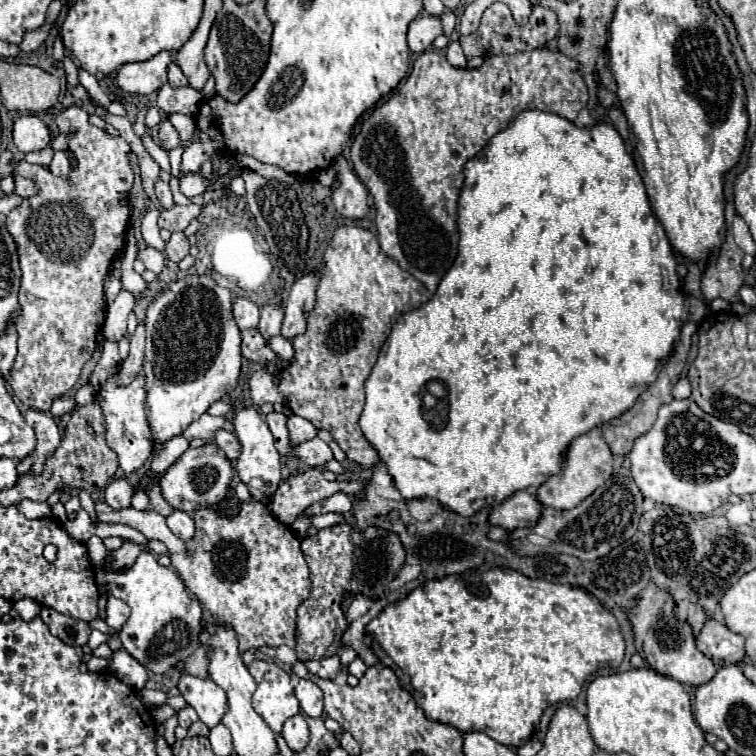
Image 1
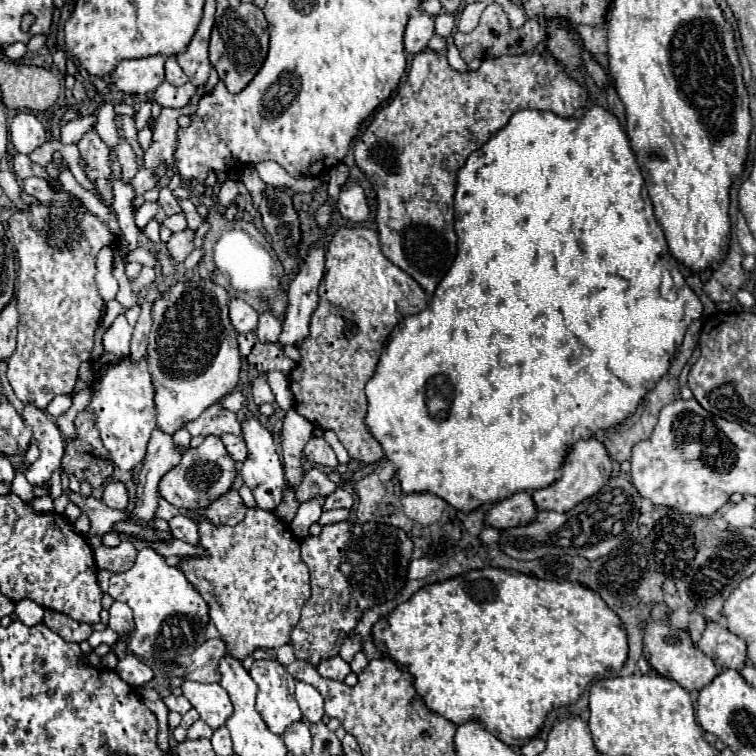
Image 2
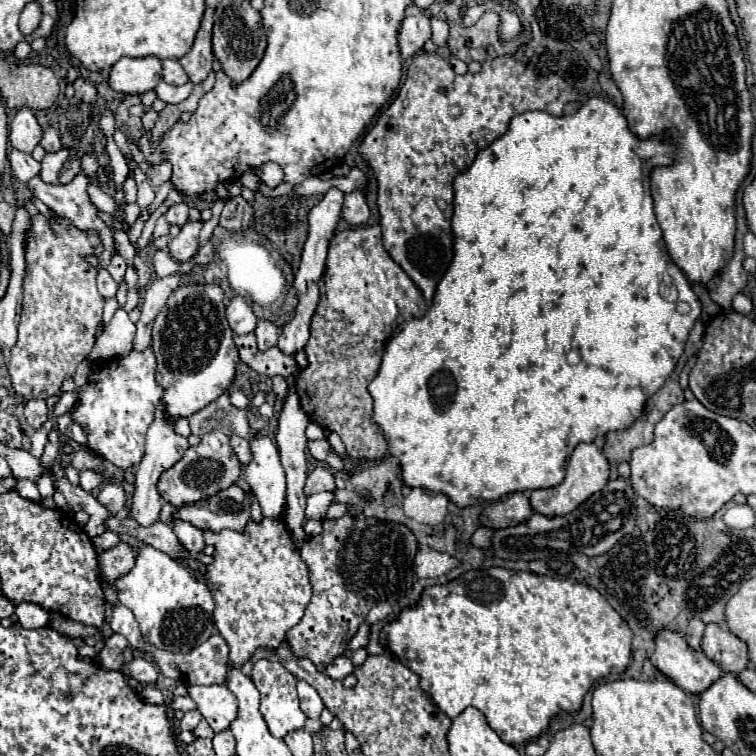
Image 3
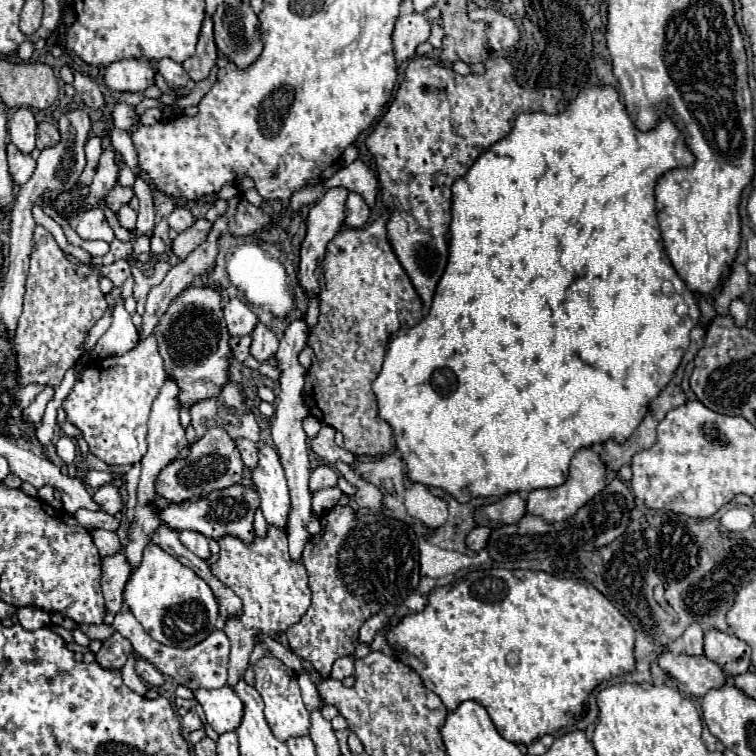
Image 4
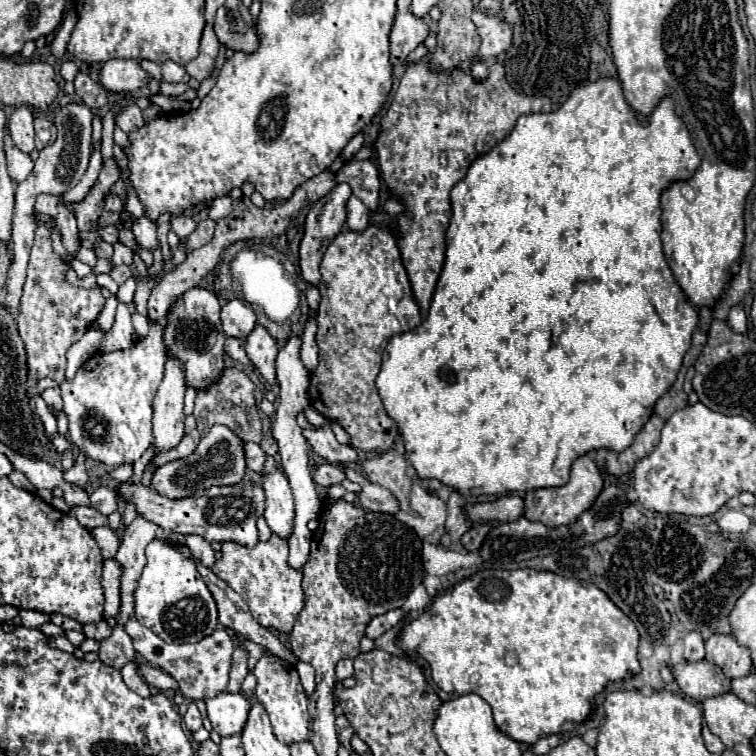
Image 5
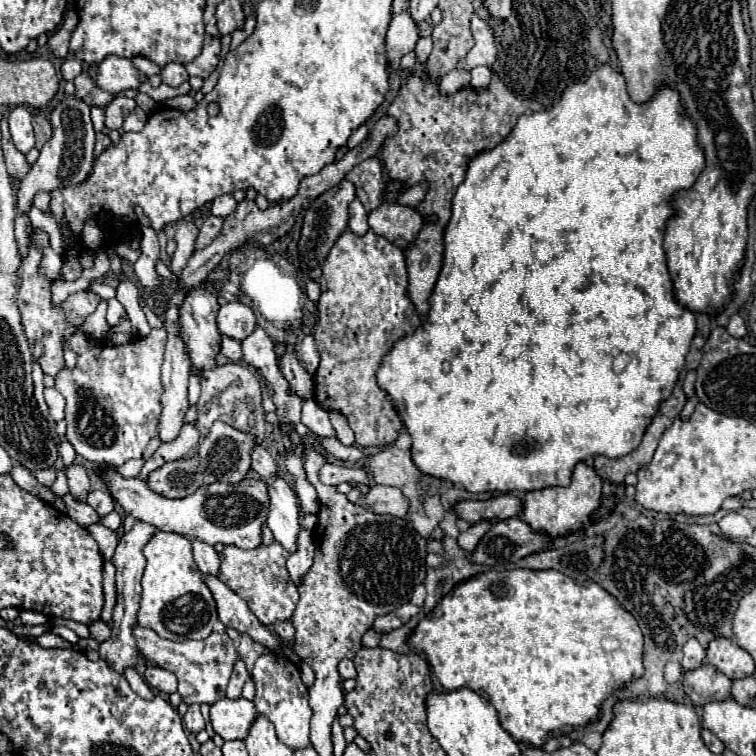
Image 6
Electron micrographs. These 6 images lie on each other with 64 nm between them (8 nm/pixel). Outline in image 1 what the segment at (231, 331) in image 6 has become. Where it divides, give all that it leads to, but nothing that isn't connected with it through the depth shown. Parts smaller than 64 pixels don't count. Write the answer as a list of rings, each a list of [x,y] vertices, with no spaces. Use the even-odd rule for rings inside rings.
[[[236,298],[232,304],[232,314],[236,320],[236,326],[240,330],[248,330],[248,328],[256,328],[258,320],[260,320],[260,310],[254,302],[246,300],[246,298]]]

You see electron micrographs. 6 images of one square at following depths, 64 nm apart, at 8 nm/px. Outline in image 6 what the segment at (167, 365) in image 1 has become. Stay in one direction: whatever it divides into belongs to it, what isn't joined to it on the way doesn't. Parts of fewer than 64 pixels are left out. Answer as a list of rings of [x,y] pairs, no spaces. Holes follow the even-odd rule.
[[[192,288],[180,310],[180,334],[190,346],[190,358],[194,362],[192,372],[202,372],[206,366],[216,366],[216,354],[220,352],[220,330],[216,324],[218,302],[202,288]]]

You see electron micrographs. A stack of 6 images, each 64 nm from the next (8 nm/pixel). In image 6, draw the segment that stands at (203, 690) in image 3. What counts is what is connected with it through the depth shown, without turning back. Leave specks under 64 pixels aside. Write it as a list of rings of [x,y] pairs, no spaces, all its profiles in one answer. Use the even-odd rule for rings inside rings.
[[[246,698],[216,702],[210,708],[210,722],[216,734],[220,734],[224,740],[246,740],[254,720],[258,718],[258,712],[254,704]]]

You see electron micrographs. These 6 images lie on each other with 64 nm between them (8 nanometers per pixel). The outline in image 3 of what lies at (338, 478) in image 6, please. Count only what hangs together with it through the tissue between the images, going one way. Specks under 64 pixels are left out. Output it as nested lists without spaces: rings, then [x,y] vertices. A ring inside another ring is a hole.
[[[316,466],[316,468],[308,474],[308,482],[306,482],[304,490],[306,490],[306,496],[310,496],[310,494],[314,494],[314,492],[322,492],[322,490],[336,490],[332,472],[328,472],[324,466]]]

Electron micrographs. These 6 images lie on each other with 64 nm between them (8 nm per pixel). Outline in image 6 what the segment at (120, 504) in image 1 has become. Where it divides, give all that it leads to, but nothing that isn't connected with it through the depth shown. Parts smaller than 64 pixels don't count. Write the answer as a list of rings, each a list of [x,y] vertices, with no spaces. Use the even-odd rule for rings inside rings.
[[[92,490],[88,494],[88,504],[98,512],[98,516],[106,516],[114,510],[114,500],[108,490]]]

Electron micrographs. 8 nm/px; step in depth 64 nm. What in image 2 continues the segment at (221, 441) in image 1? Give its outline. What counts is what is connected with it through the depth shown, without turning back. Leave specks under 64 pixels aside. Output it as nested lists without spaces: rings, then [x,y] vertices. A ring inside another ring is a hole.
[[[224,434],[222,440],[224,440],[224,446],[226,446],[226,450],[230,452],[230,456],[232,456],[236,462],[242,464],[242,462],[246,460],[246,454],[248,454],[246,442],[244,442],[240,436],[234,436],[234,434]]]

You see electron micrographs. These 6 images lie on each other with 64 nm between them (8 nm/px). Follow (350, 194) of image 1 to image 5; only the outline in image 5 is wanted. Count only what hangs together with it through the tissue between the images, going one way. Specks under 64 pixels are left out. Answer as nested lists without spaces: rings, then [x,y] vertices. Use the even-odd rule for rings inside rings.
[[[352,196],[348,200],[348,228],[354,232],[364,232],[368,224],[370,224],[370,210],[356,196]]]

